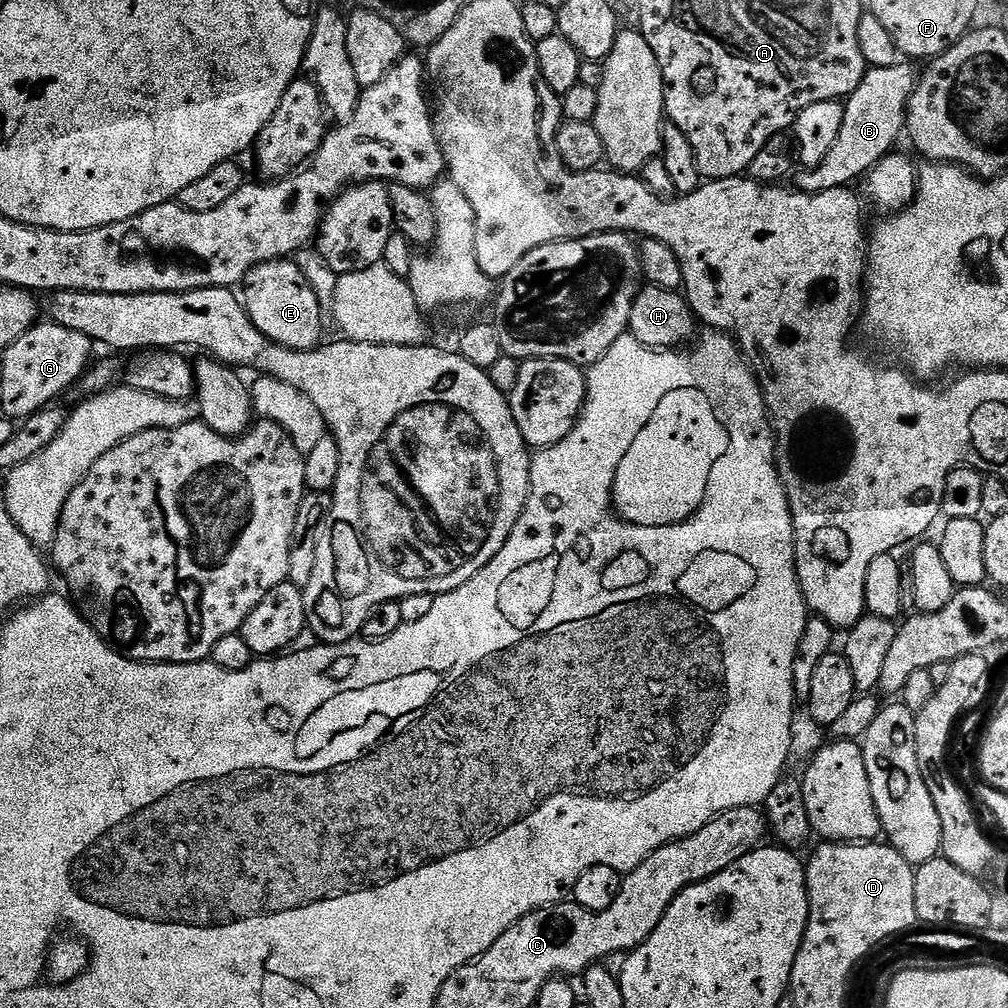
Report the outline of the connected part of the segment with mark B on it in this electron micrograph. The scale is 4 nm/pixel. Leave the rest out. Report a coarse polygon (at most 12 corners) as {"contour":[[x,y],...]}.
{"contour":[[868,68],[844,104],[838,142],[795,187],[867,177],[906,132],[917,69]]}

